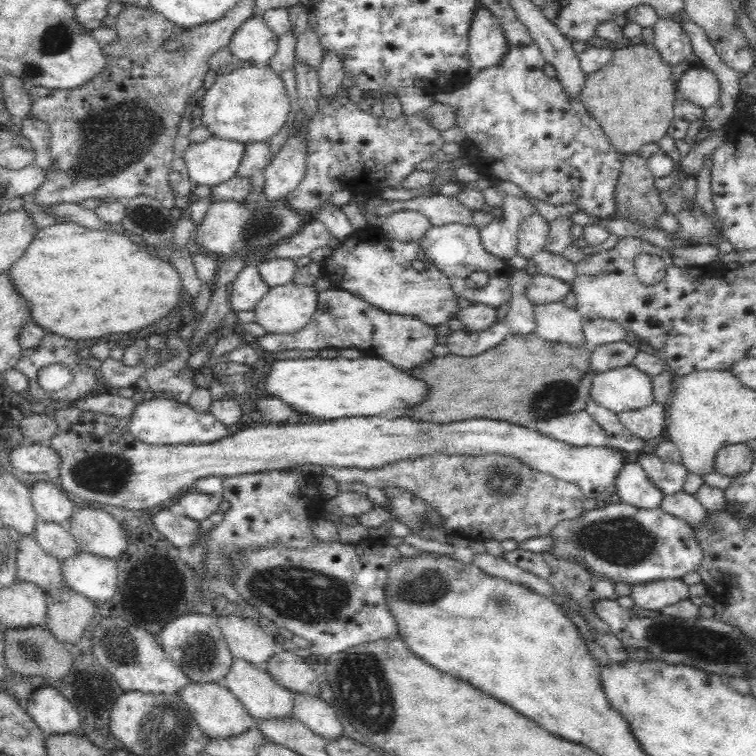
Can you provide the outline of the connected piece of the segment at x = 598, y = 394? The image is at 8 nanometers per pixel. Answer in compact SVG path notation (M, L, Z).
M633 365L595 373L589 391L595 402L616 414L655 402L651 377Z

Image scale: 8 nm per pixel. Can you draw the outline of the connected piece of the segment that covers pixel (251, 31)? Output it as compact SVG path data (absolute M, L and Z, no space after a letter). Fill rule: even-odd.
M252 16L236 28L227 48L236 63L264 66L276 54L277 42L262 17Z

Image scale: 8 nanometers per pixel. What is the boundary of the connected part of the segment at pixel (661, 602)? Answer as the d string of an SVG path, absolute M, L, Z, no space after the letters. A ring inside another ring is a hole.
M682 579L653 580L630 585L630 598L642 610L661 611L689 596L688 585Z

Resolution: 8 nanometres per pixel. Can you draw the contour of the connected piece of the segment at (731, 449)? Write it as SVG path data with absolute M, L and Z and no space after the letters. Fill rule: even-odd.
M746 443L726 445L714 456L714 470L733 477L748 472L754 461L754 450L746 446Z

